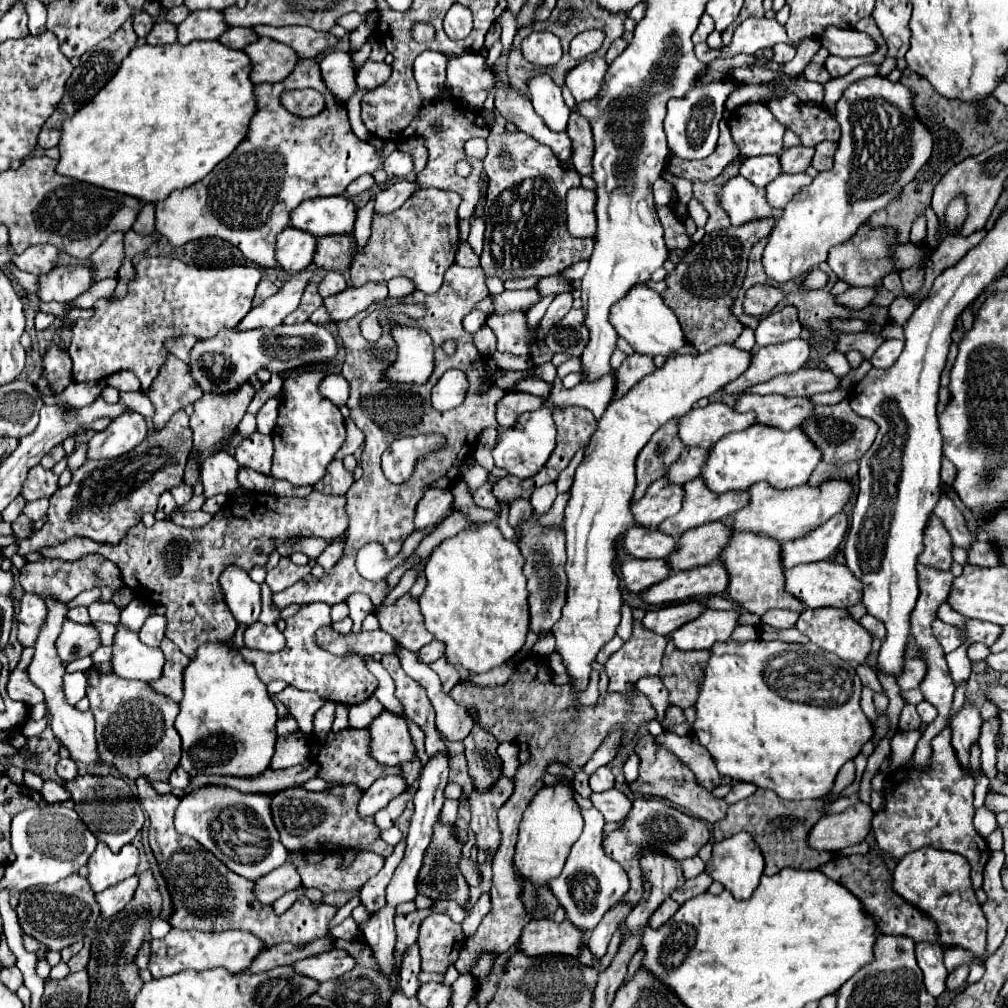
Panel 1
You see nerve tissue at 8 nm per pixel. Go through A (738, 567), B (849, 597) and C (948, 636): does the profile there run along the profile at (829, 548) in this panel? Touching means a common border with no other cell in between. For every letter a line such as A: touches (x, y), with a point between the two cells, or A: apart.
A: touches (780, 558)
B: touches (809, 562)
C: apart

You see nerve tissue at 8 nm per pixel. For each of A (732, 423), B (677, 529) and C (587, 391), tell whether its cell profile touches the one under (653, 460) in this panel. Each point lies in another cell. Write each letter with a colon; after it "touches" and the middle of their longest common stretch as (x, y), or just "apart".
A: touches (679, 435)
B: apart
C: apart

